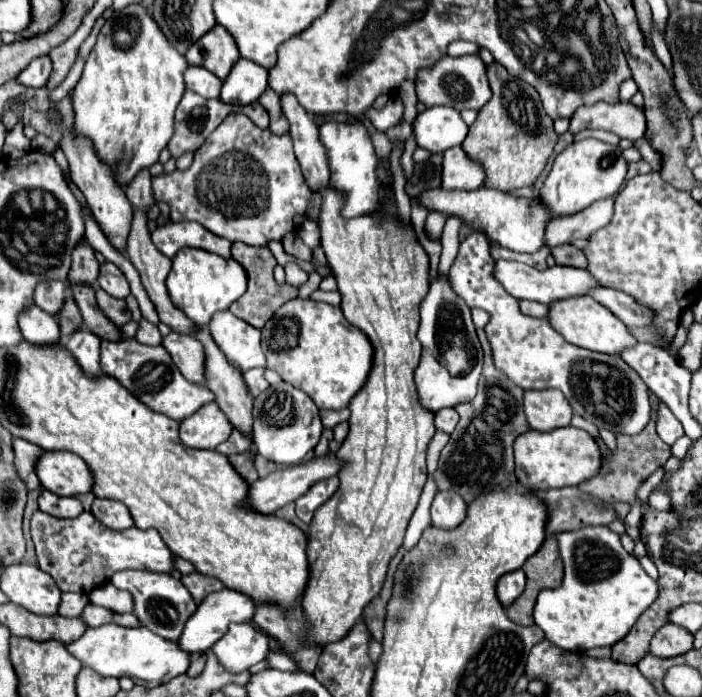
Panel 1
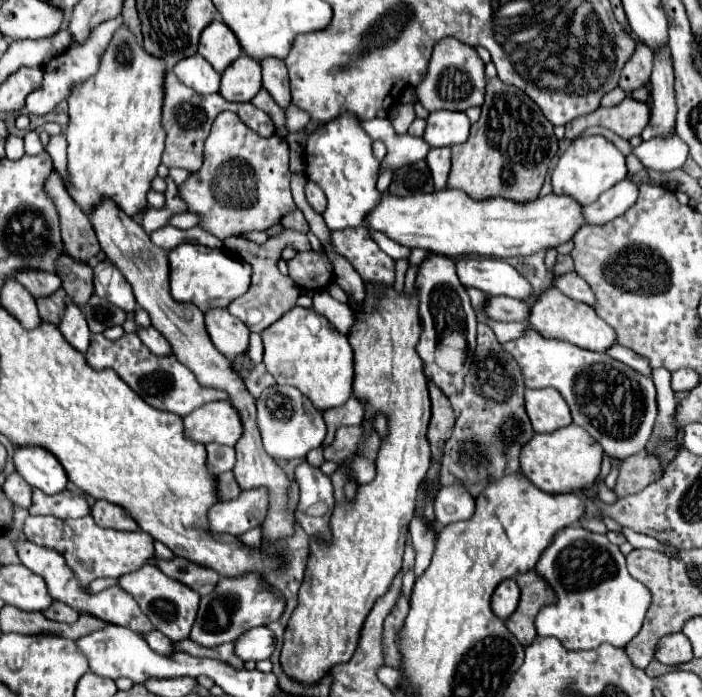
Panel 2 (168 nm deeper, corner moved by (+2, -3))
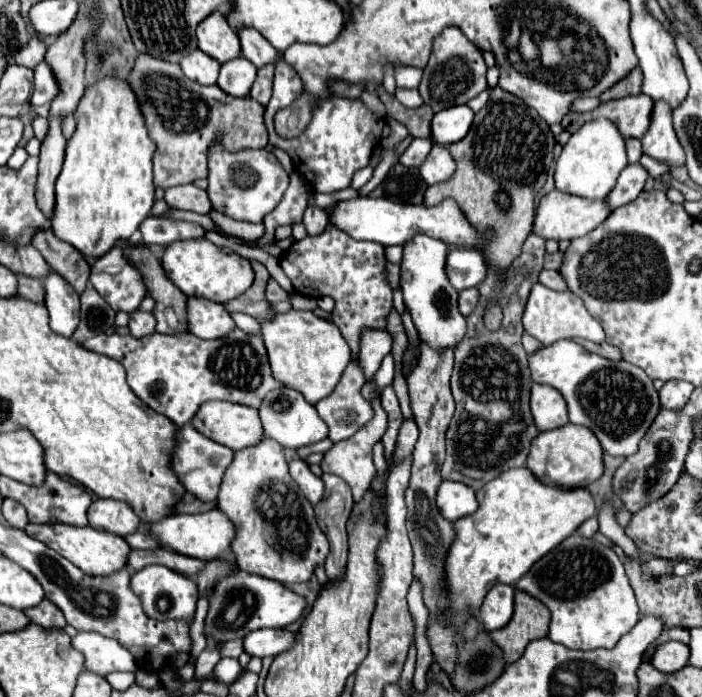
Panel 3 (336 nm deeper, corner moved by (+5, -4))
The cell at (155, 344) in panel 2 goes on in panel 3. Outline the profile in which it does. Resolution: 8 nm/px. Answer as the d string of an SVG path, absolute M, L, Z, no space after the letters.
M136 310L136 312L130 314L130 324L128 324L128 328L130 328L130 334L132 334L134 338L142 340L142 338L146 338L146 336L150 336L150 334L156 332L156 318L154 318L150 312L140 312L140 310Z

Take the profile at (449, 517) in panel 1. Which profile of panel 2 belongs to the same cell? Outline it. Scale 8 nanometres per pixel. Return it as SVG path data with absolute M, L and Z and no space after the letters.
M463 485L441 487L435 497L435 517L439 525L469 519L475 511L475 499Z

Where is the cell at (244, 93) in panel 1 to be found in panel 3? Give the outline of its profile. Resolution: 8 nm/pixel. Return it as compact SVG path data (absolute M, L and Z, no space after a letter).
M238 56L236 60L230 60L222 64L218 86L236 98L246 98L250 94L250 86L256 78L256 66L246 62L246 58Z

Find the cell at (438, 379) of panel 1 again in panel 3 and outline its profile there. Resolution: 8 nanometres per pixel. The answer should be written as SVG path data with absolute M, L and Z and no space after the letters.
M418 236L414 242L404 246L400 286L404 292L404 304L412 314L418 336L430 348L442 352L448 348L456 348L458 342L466 338L466 320L458 310L458 292L450 284L446 276L446 256L448 246L434 238Z

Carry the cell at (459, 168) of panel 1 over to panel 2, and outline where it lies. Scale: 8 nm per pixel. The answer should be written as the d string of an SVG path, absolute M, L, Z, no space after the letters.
M431 149L427 153L427 165L431 169L431 175L433 175L433 181L435 181L435 189L437 191L445 189L449 167L451 167L449 157L451 157L451 151L449 149Z

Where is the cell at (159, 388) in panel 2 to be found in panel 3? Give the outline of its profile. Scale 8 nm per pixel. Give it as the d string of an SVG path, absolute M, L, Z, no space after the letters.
M238 328L226 340L200 340L188 332L172 336L156 332L142 340L136 340L130 334L98 334L82 342L82 346L96 354L118 360L126 368L126 380L134 394L146 406L168 416L180 428L188 424L200 404L208 400L228 400L258 408L264 394L280 388L280 384L272 378L262 338L242 334Z

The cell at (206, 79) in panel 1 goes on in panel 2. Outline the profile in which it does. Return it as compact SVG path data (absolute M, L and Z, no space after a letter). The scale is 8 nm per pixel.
M193 55L193 57L179 61L173 67L173 71L175 71L175 75L179 77L181 83L189 85L191 89L195 89L201 95L209 95L209 93L219 91L221 75L201 55Z

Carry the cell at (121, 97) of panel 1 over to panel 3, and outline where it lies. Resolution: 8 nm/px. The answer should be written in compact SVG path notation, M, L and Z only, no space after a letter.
M106 76L86 92L76 108L76 132L68 140L62 172L56 180L54 234L76 246L84 256L102 256L116 240L130 238L154 204L152 156L154 140L148 136L138 96L128 80Z

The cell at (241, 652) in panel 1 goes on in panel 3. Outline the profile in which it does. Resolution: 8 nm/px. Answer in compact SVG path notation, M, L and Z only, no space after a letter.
M254 630L244 638L244 652L256 658L278 656L288 650L294 634L288 630Z

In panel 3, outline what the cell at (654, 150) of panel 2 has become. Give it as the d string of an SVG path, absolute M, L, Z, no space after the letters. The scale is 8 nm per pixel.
M642 154L640 164L648 170L648 174L650 174L652 178L660 178L660 176L664 176L664 174L668 174L668 172L670 172L670 166L668 166L666 162L656 160L656 158L648 156L648 154Z

